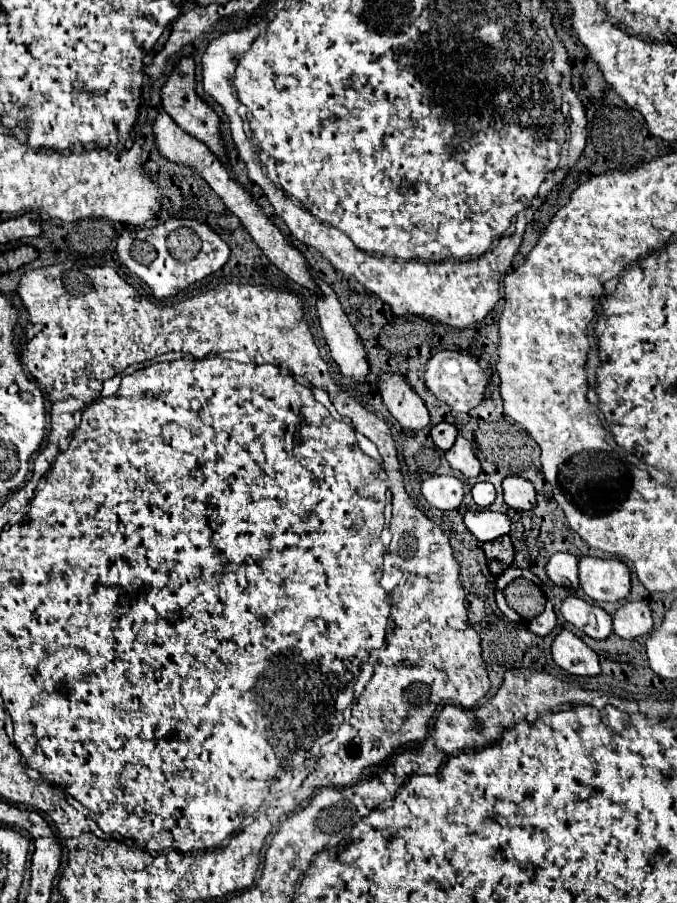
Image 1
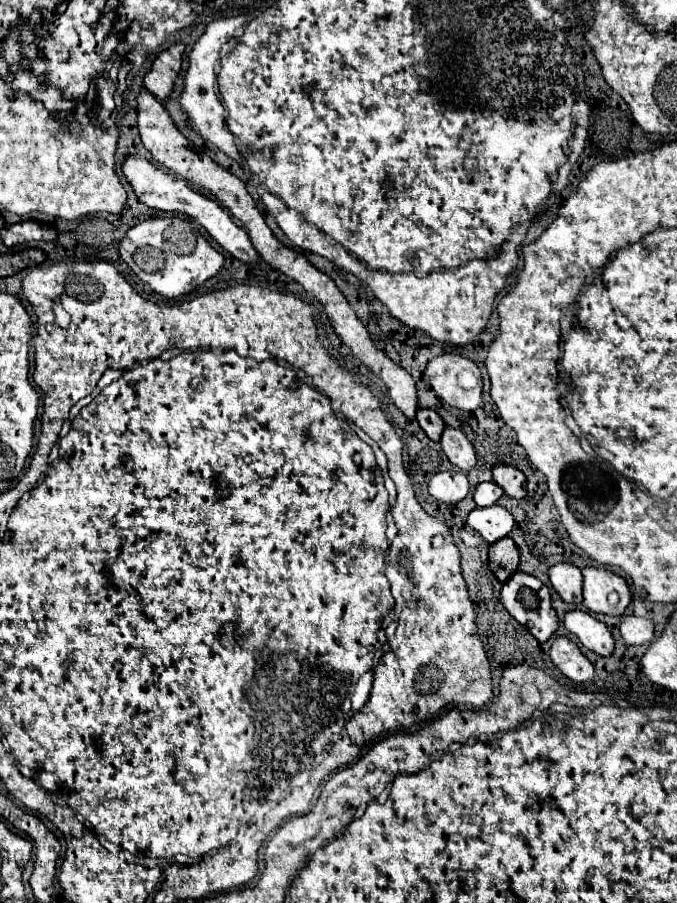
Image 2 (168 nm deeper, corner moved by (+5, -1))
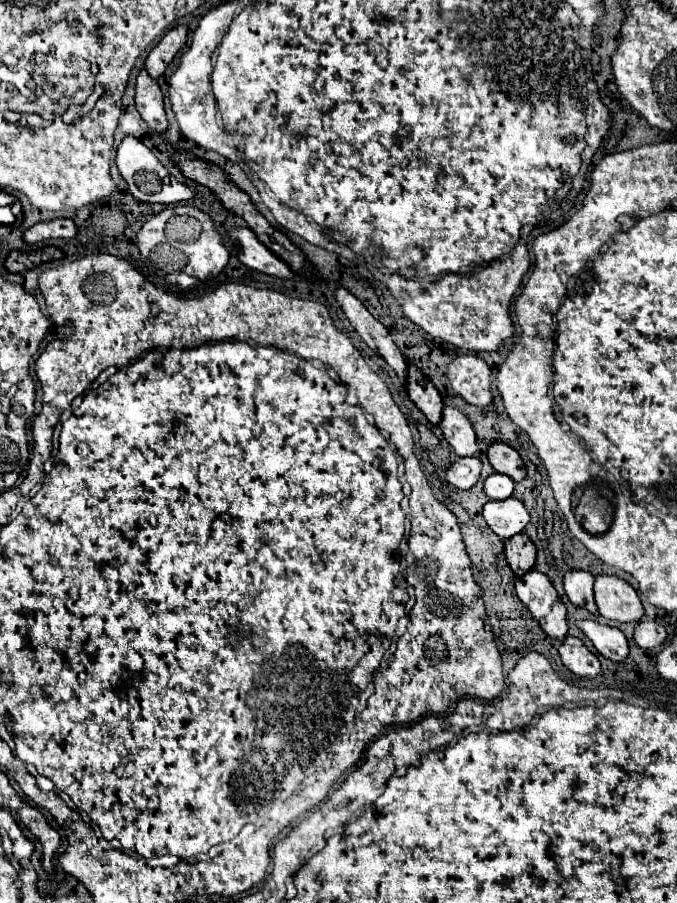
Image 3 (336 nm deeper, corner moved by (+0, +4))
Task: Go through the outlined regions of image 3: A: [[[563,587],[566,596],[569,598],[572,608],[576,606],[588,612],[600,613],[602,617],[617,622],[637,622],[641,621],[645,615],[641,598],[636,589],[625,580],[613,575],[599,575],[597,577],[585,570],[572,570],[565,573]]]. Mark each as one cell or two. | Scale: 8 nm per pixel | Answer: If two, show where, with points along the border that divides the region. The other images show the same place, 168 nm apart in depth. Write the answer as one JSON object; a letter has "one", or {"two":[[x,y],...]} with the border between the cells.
{"A":{"two":[[595,577],[592,591],[597,612]]}}

